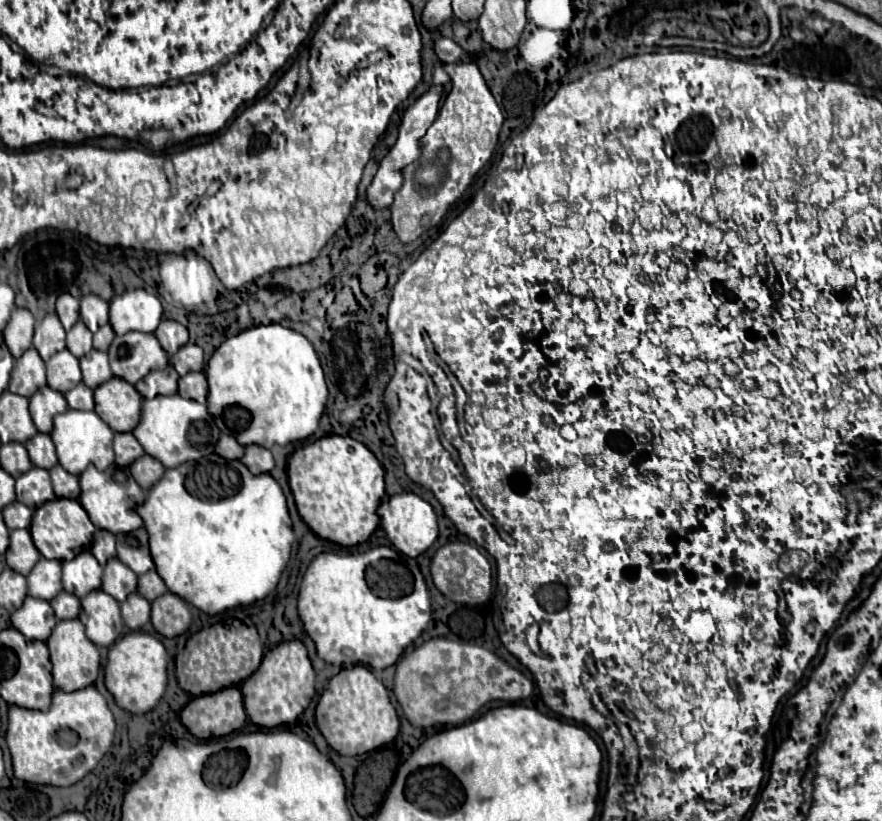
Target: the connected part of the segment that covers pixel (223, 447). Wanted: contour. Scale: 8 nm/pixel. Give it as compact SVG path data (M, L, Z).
M221 435L219 441L217 441L217 445L215 445L215 453L221 455L221 457L225 457L225 459L241 459L243 453L245 453L245 447L239 445L235 441L235 437Z

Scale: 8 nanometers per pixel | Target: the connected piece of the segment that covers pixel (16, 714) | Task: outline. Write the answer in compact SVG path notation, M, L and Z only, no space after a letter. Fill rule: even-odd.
M93 687L73 693L53 691L53 703L47 711L9 707L7 745L13 757L15 777L29 783L69 787L83 779L109 751L115 735L115 719L105 697Z

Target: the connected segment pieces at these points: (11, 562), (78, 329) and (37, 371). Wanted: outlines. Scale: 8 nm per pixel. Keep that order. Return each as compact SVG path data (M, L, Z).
M13 529L9 533L9 547L7 547L7 565L21 573L21 575L27 575L35 561L39 561L41 553L37 551L37 547L33 545L33 539L31 539L31 533L29 529Z
M77 321L69 331L67 331L67 349L75 355L75 357L83 357L87 355L93 345L91 345L91 337L93 333L85 327L83 321Z
M31 347L27 349L27 353L23 353L23 357L15 361L9 391L23 397L31 397L43 385L45 385L45 363L39 357L39 353Z

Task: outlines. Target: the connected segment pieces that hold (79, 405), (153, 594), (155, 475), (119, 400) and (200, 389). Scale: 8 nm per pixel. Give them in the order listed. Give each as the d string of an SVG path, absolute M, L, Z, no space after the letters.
M79 383L75 389L67 391L65 399L71 409L83 409L83 411L93 409L93 391L87 389L87 385L83 385L83 383Z
M147 571L147 573L139 575L137 593L143 595L143 597L147 597L147 601L153 601L153 599L161 597L163 593L167 593L167 585L165 585L165 581L157 575L157 571Z
M143 455L131 465L131 475L141 485L143 491L147 491L151 485L155 485L163 477L163 473L165 473L165 467L151 455Z
M111 377L95 389L95 413L113 431L133 431L141 415L141 395L131 383Z
M203 371L187 373L185 377L181 377L179 379L179 395L193 399L193 401L199 401L199 403L205 403L205 397L207 397L205 373Z

